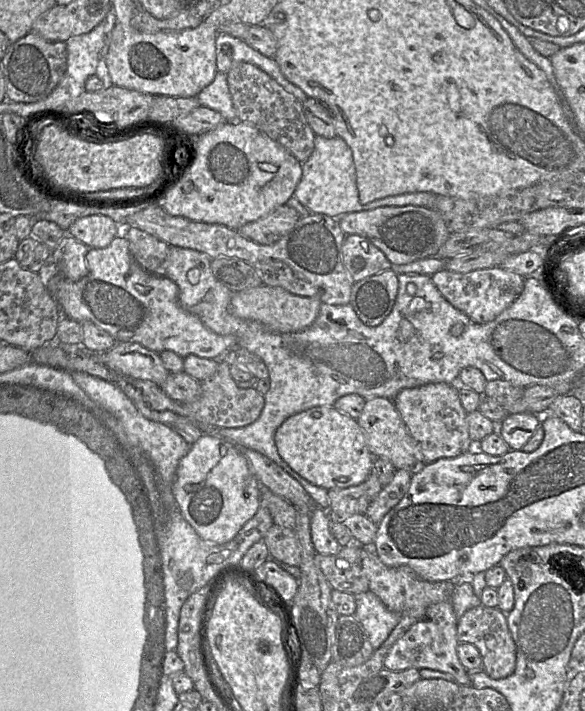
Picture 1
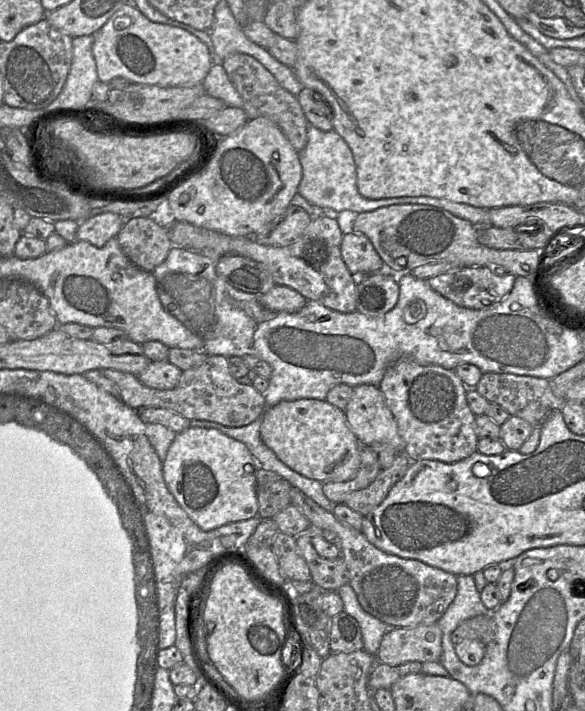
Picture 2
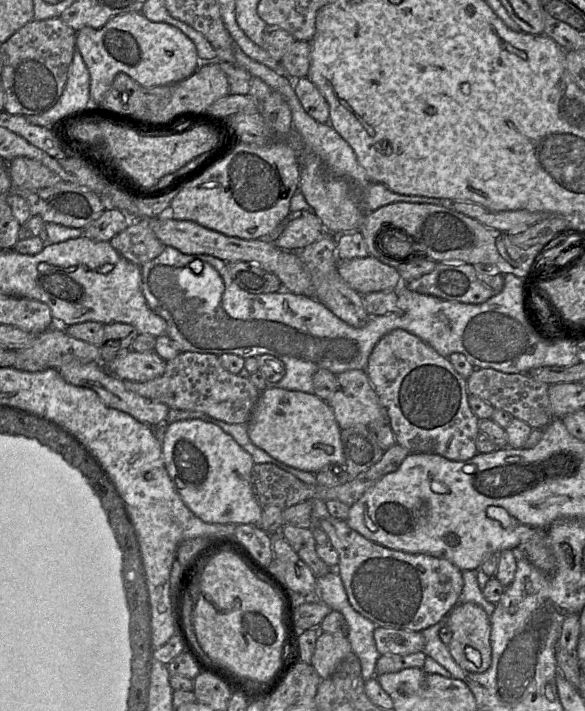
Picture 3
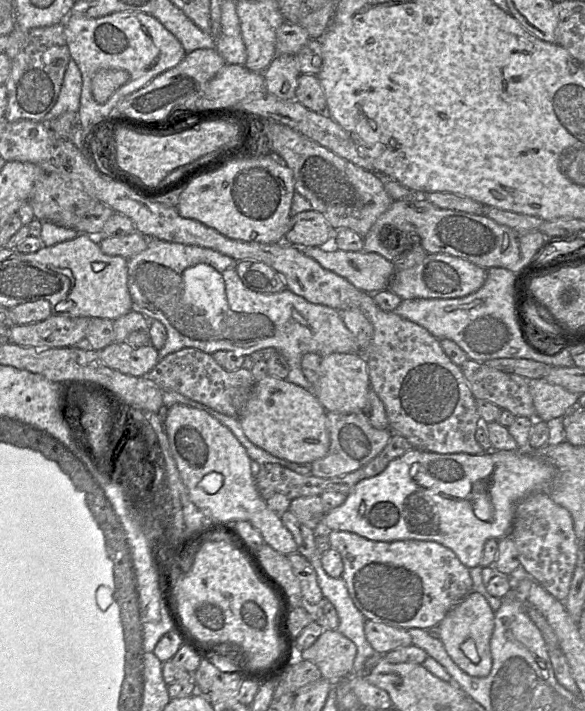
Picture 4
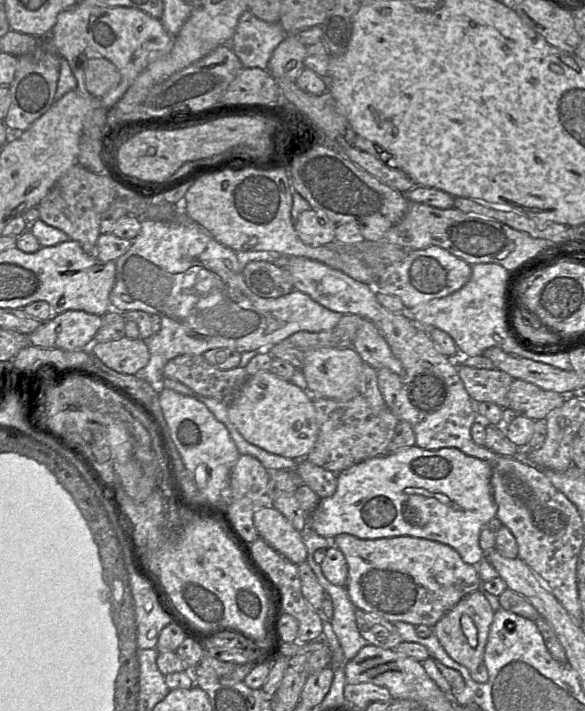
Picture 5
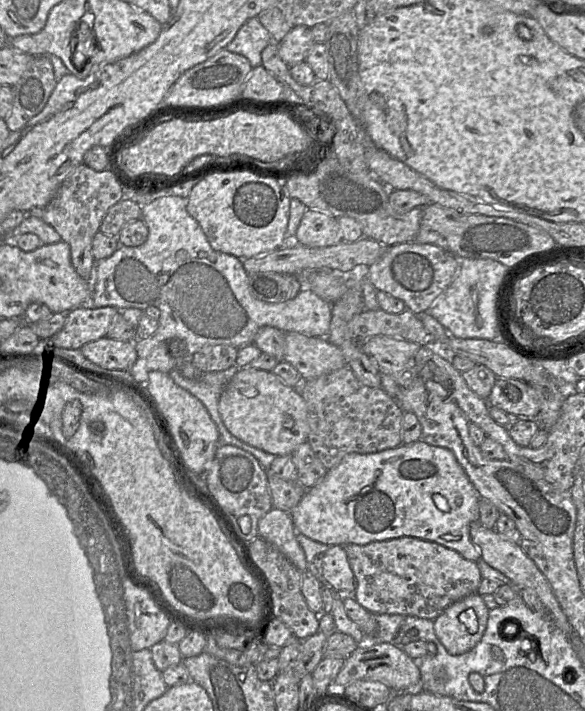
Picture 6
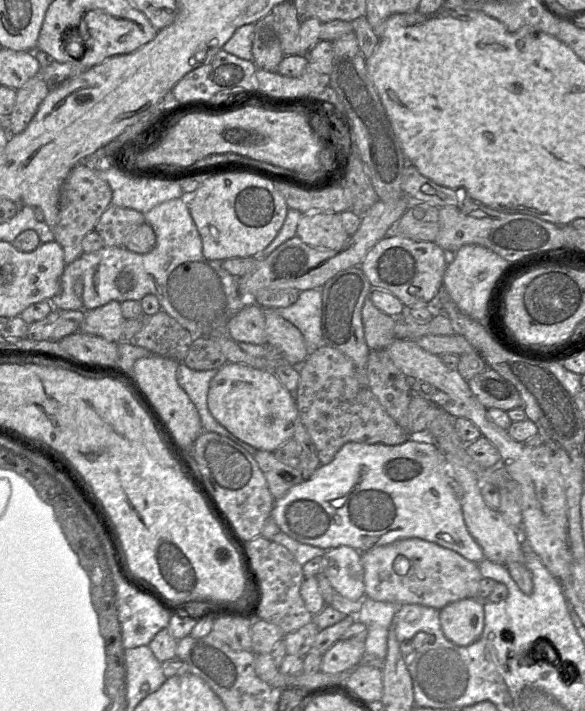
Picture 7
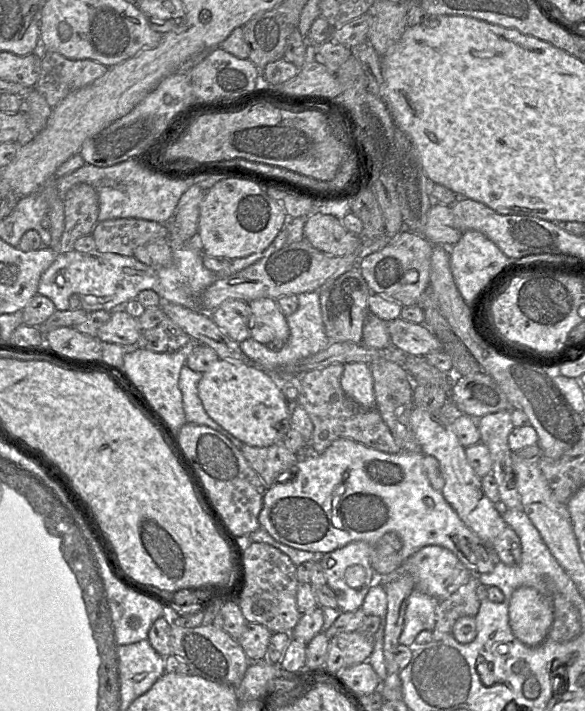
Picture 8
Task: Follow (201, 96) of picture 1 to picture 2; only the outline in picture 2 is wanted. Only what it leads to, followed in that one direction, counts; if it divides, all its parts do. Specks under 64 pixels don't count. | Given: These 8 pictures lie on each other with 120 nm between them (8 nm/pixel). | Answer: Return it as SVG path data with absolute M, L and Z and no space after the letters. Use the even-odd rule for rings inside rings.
M213 63L202 81L202 93L223 100L227 106L242 108L243 99L232 85L221 63Z

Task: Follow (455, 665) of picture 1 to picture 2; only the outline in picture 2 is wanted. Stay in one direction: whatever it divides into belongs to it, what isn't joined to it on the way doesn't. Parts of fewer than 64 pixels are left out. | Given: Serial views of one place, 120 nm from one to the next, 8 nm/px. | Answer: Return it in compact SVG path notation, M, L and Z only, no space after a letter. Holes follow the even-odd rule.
M437 623L415 627L389 628L376 653L377 661L389 666L406 662L439 662L442 631Z

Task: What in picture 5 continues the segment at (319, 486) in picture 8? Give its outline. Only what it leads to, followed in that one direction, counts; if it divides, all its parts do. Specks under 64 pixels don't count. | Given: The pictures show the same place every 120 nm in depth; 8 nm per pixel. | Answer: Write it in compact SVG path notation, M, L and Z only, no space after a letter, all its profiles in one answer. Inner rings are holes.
M414 445L396 453L370 458L338 473L336 492L331 497L321 499L317 508L307 515L307 527L325 538L349 534L360 539L397 536L428 539L449 545L465 563L477 566L485 558L479 544L481 529L497 516L491 475L492 470L487 462L468 456L457 448L425 450ZM439 495L448 496L451 504L442 504Z

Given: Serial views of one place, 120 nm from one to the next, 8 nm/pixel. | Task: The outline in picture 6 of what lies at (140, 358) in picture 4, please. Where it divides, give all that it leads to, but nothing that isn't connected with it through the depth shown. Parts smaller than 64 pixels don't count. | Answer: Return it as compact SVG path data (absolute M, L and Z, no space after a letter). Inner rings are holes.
M103 337L83 345L80 350L88 360L108 370L130 371L137 360L133 341Z

